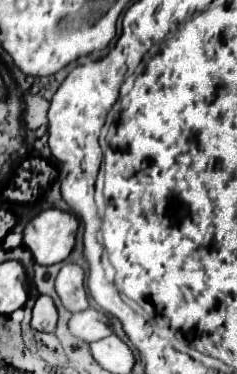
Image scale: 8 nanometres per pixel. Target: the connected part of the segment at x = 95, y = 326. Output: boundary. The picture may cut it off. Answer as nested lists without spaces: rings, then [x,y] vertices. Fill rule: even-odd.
[[[87,308],[83,312],[75,312],[69,320],[69,332],[83,340],[83,342],[95,342],[103,336],[113,334],[109,320],[103,312],[95,310],[95,308]]]

